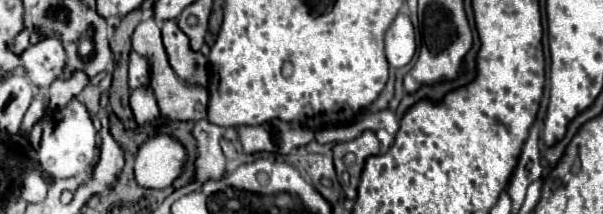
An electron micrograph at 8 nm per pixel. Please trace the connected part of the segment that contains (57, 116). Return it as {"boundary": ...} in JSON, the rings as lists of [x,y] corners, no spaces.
{"boundary":[[[72,99],[66,107],[54,111],[48,117],[42,133],[40,151],[37,154],[42,171],[51,178],[62,179],[84,173],[94,161],[94,151],[96,151],[96,129],[92,125],[90,111],[78,99]]]}

